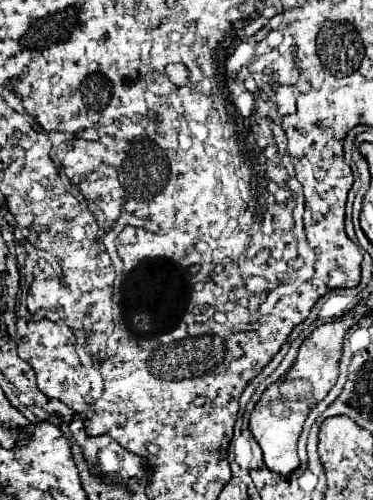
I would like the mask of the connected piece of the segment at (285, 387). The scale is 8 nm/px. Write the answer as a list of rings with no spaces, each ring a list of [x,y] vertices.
[[[346,314],[338,320],[326,322],[318,326],[300,346],[298,358],[294,366],[286,372],[284,378],[278,378],[268,390],[262,394],[250,416],[250,432],[262,448],[264,464],[268,470],[276,474],[290,474],[300,466],[296,444],[302,434],[304,420],[308,412],[330,392],[338,378],[338,360],[342,356],[342,340],[344,334],[352,326],[346,326]]]

